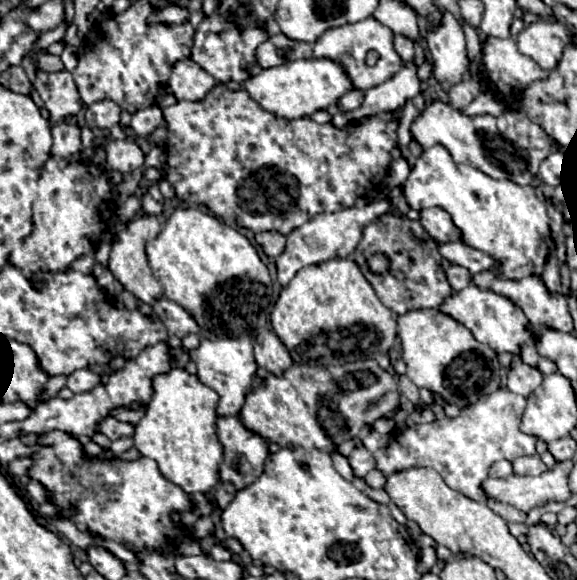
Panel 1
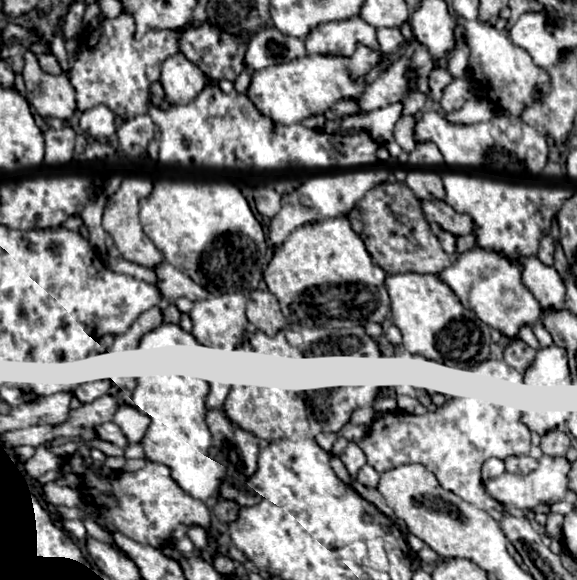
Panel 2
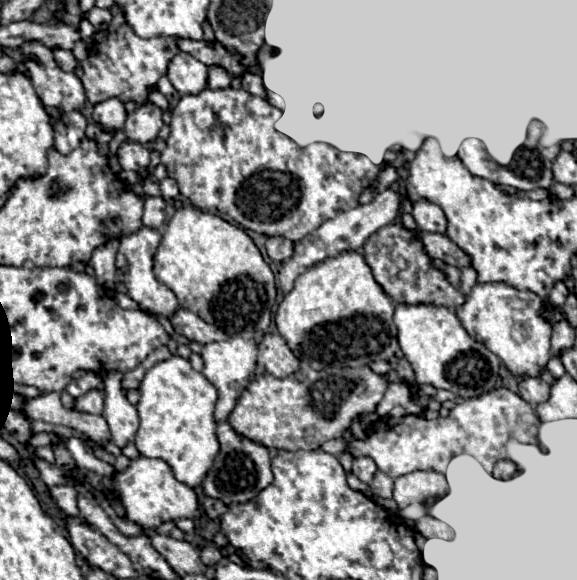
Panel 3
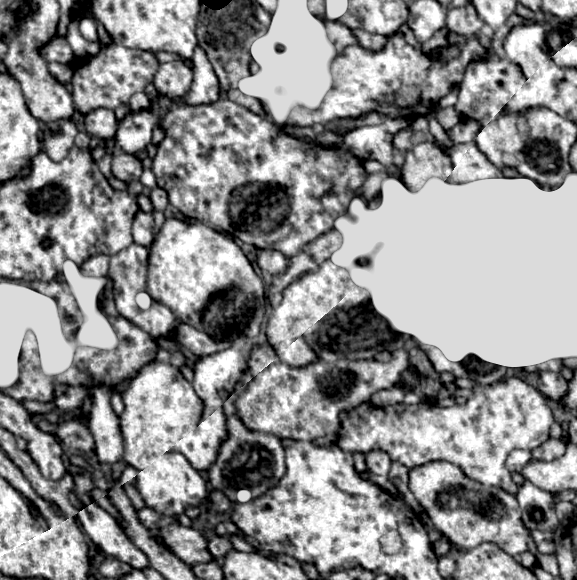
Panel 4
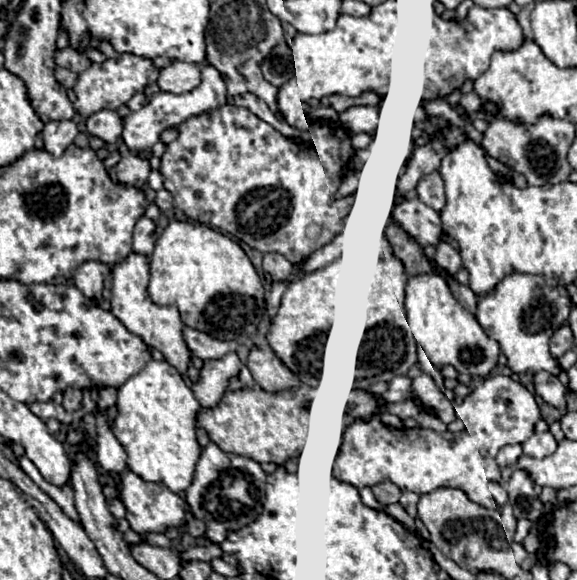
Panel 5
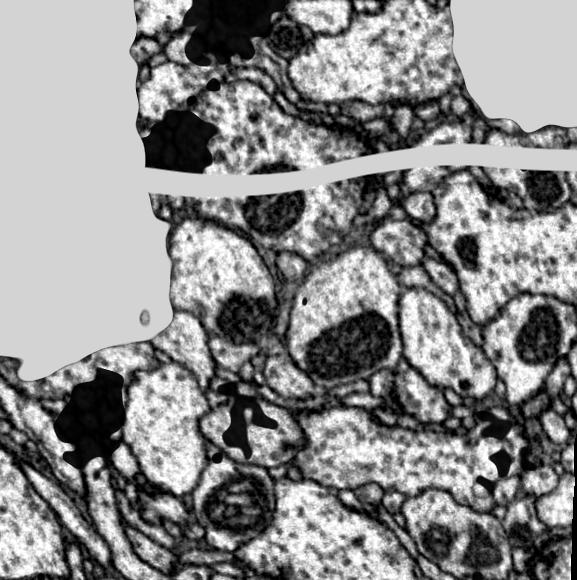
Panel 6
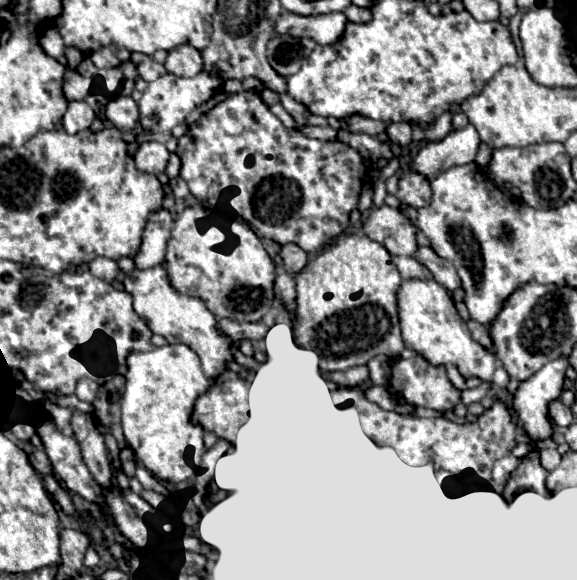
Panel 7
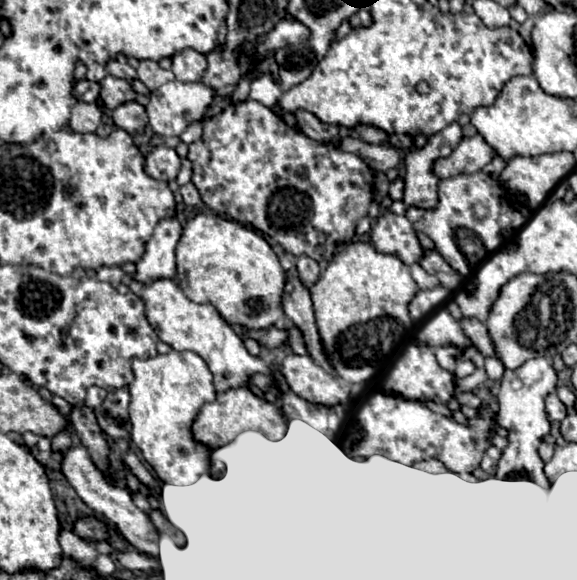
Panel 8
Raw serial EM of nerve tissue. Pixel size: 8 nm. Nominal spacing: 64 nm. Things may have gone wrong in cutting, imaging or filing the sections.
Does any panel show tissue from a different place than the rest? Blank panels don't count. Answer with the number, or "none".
none

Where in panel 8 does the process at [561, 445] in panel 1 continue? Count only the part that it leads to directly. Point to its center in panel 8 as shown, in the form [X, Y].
[573, 428]

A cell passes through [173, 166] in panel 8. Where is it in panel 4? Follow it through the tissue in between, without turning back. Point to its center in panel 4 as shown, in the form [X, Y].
[127, 167]

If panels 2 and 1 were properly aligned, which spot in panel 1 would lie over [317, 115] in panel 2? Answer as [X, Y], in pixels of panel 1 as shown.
[325, 112]

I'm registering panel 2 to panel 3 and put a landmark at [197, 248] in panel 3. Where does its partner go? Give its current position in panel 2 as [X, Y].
[188, 200]

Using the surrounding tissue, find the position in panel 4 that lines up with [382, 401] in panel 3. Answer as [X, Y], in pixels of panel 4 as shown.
[394, 391]

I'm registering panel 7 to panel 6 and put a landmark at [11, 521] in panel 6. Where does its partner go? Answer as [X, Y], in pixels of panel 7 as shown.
[11, 517]

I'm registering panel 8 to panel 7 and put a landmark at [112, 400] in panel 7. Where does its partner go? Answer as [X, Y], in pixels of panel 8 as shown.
[120, 407]

